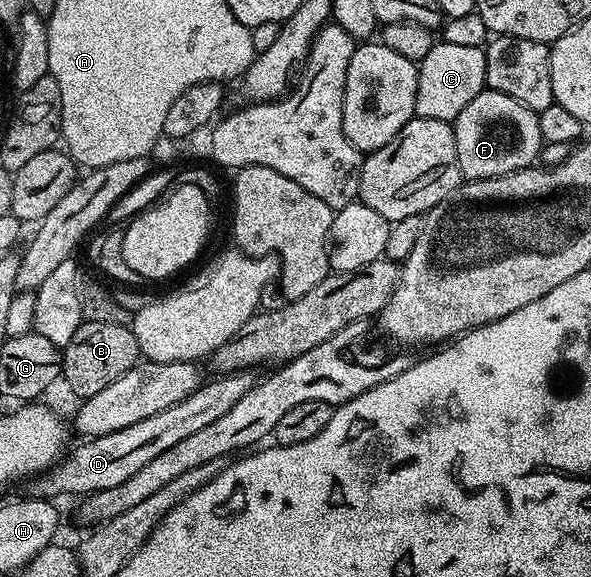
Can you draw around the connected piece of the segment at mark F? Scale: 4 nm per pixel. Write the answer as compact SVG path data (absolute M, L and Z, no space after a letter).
M482 90L458 112L452 125L457 165L466 181L506 176L530 167L540 157L543 141L537 113L515 98L507 98L507 94Z

